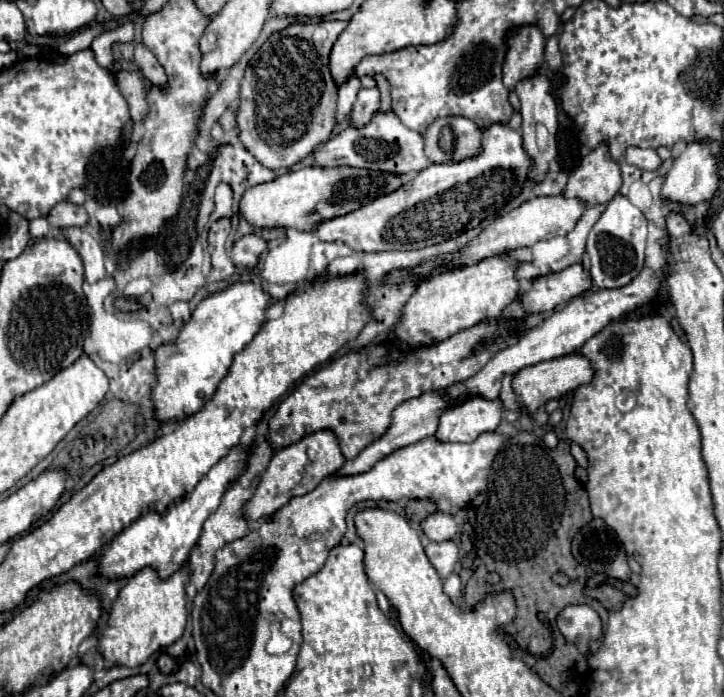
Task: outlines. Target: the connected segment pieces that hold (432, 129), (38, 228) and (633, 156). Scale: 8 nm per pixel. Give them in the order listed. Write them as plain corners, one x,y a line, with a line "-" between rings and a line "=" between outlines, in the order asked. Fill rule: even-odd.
466,117
436,119
424,133
426,157
432,163
460,163
482,151
482,131
=
38,217
38,219
32,219
32,221
30,221
30,235
32,235
32,239
50,235
50,227
48,227
46,217
=
628,147
624,161
630,165
636,165
640,169
646,169
646,171
656,171
662,163
662,159
658,157
658,153
654,149
642,149
642,147

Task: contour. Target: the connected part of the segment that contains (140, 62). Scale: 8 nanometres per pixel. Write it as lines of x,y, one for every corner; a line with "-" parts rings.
136,45
134,61
136,61
136,67
142,71
142,75
144,75
152,85
164,87
164,85
168,83
162,65
156,61
156,57
152,55
152,51
146,49
144,45

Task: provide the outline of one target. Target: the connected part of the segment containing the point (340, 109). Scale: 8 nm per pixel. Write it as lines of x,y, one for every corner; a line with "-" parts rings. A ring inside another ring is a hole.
350,77
350,81
340,87
340,91
338,91
338,107
336,107
336,123
346,121
346,117
350,115
352,103
356,101
358,91
360,91
360,79
358,77

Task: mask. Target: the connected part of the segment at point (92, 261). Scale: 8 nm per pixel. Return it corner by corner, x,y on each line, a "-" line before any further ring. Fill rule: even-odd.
80,227
66,229
64,235
68,237
68,241
72,241
72,245
76,245
76,249
78,249
82,261
84,261
86,281
88,283
96,283
100,279
106,279
102,241
96,239
92,233
80,229

